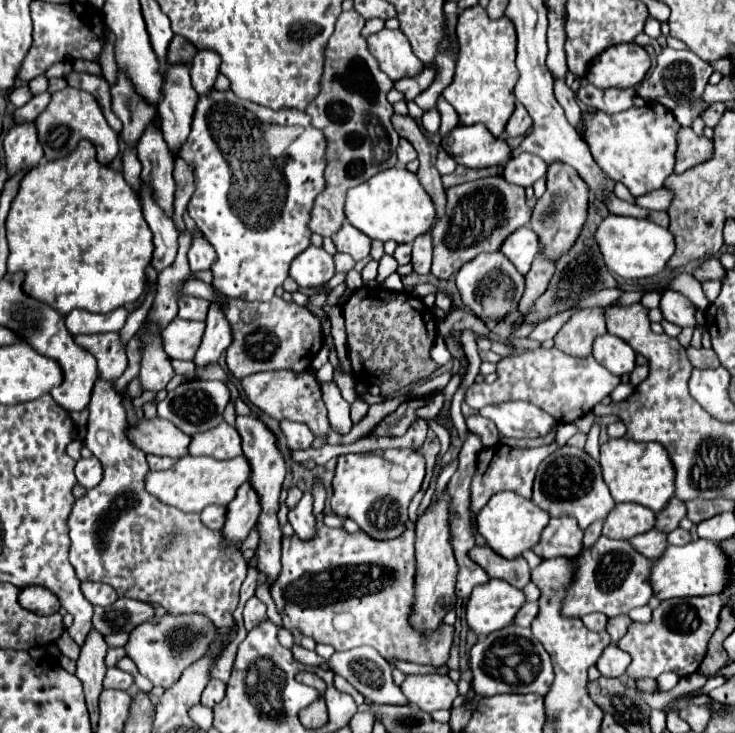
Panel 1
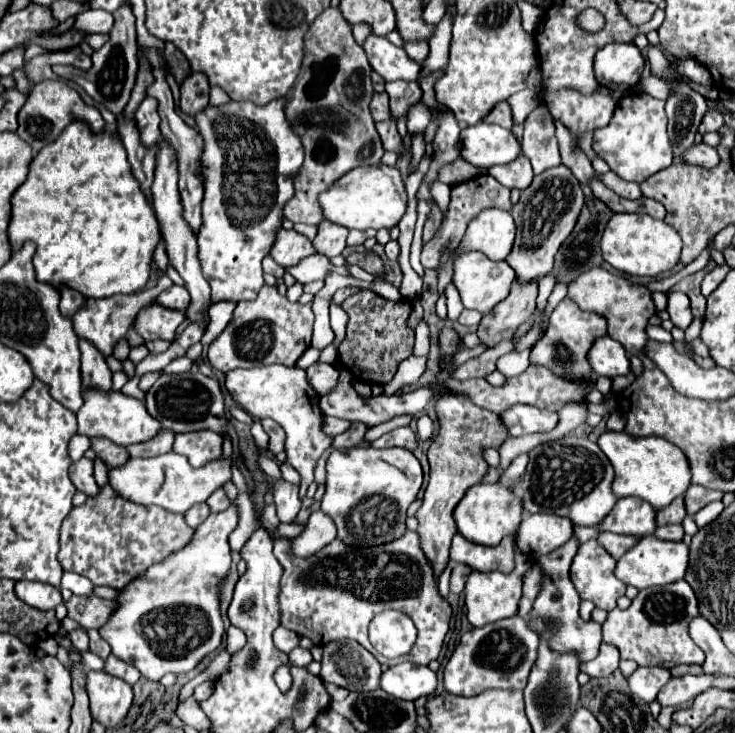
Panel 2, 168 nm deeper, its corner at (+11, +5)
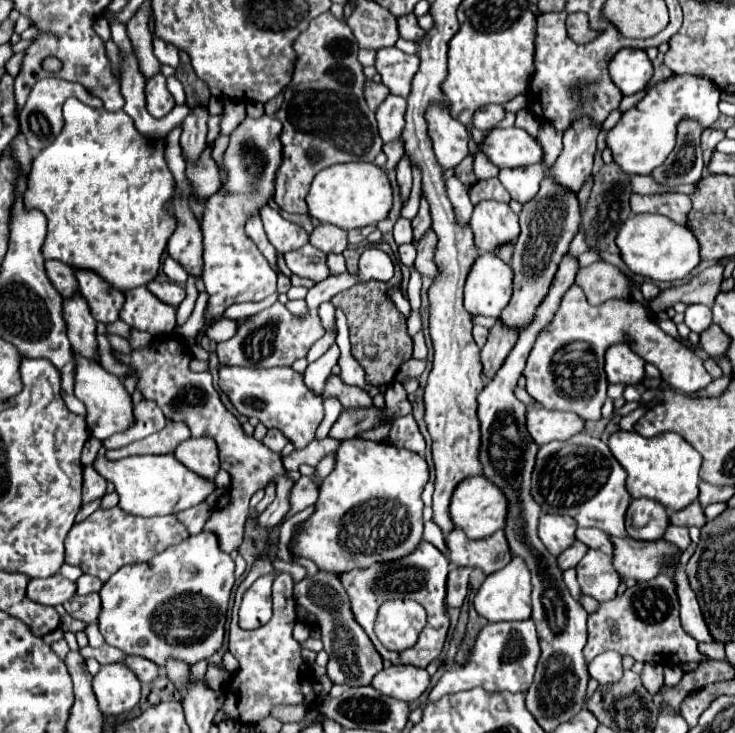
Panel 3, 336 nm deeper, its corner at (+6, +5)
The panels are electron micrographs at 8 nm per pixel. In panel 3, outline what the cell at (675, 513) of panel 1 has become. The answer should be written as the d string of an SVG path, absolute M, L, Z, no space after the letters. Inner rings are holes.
M694 501L686 509L680 509L680 511L672 513L670 523L672 525L680 525L680 527L692 527L692 525L704 527L706 525L706 515L704 515L704 509L700 507L700 503Z

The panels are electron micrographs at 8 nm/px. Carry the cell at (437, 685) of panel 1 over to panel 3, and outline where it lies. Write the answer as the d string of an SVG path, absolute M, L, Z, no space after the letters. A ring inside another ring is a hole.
M392 665L372 679L372 687L382 691L382 695L390 695L394 699L402 699L406 703L416 701L430 685L430 675L426 669L418 669L412 665Z

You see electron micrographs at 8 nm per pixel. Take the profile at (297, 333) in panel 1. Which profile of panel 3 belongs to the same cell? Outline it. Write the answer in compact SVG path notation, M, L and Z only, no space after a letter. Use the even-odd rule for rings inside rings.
M342 273L336 277L328 277L320 283L316 283L314 287L308 289L308 317L300 319L294 317L282 303L274 303L272 307L260 311L258 315L250 317L248 323L240 325L238 333L228 339L218 343L218 359L222 365L244 365L244 367L276 367L276 365L286 365L290 367L296 359L302 359L308 355L310 347L324 335L324 327L318 319L318 305L322 301L332 299L338 291L344 291L348 287L352 287L354 283L366 281L362 273L358 275L350 275L350 273Z

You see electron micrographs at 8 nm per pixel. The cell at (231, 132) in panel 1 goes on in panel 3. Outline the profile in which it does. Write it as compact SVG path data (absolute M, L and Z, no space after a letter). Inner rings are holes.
M262 115L258 119L246 117L230 135L230 145L224 153L224 165L228 171L228 183L208 199L206 209L204 209L204 219L202 219L202 233L204 233L204 271L202 271L202 281L206 285L206 291L210 295L208 301L208 313L206 319L212 315L222 317L224 311L234 305L234 303L244 303L244 301L262 301L268 295L276 293L276 273L264 259L264 255L258 251L254 241L250 241L244 233L244 223L252 213L258 213L268 199L274 195L274 177L276 169L282 161L282 143L280 143L280 131L282 123L274 117Z

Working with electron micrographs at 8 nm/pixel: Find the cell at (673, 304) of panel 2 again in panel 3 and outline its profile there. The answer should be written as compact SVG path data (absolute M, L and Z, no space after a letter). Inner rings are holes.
M688 305L684 323L686 323L686 325L690 327L690 331L694 331L694 333L706 331L706 327L710 327L710 323L712 323L710 307L706 307L706 305Z

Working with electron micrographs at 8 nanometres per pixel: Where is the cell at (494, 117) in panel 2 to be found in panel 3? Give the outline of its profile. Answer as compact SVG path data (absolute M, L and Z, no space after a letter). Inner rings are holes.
M490 105L490 107L480 107L480 109L474 113L472 125L474 125L476 129L492 129L492 127L496 127L496 125L504 119L504 115L506 115L504 107L494 107L494 105Z

